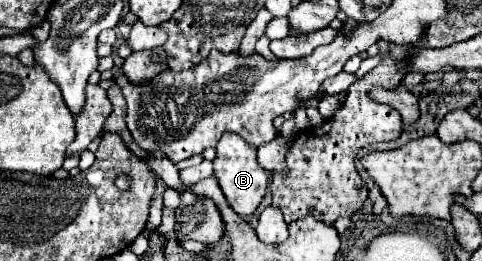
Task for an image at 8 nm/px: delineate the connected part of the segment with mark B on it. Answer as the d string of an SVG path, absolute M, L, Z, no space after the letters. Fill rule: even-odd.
M223 133L215 151L217 151L217 157L213 161L215 177L221 185L221 191L227 197L231 209L241 217L253 215L267 189L267 173L257 161L257 149L251 143L247 143L243 137L239 137L237 133Z

